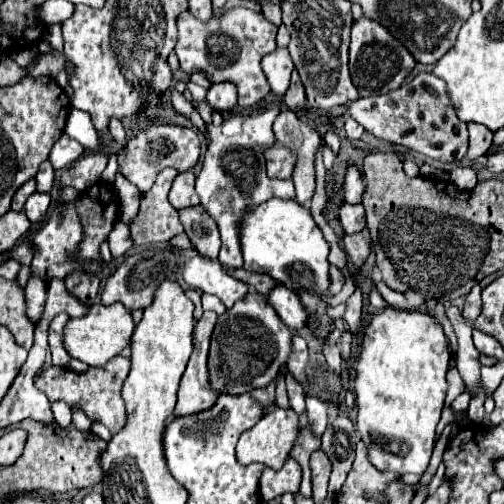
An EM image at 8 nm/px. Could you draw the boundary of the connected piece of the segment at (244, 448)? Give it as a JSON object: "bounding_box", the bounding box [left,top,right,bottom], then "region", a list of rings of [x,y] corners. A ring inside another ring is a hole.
{"bounding_box":[237,408,299,470],"region":[[[273,408],[269,410],[249,432],[245,432],[239,442],[237,442],[237,462],[243,464],[243,466],[249,466],[253,462],[257,464],[265,464],[267,468],[273,468],[273,470],[279,470],[285,460],[289,458],[289,450],[293,446],[293,440],[297,438],[299,434],[299,428],[297,428],[297,420],[299,416],[289,408],[289,410],[283,410],[283,408]]]}

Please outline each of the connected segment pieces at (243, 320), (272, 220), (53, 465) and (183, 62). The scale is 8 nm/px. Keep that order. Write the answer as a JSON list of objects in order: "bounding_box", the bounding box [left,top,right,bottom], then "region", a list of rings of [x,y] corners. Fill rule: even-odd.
[{"bounding_box":[209,288,293,394],"region":[[[251,288],[247,296],[237,300],[235,306],[229,308],[215,324],[215,330],[211,336],[211,350],[209,350],[209,376],[211,376],[213,388],[225,394],[243,394],[243,392],[251,392],[253,388],[265,388],[265,384],[277,378],[279,366],[285,364],[291,352],[291,336],[293,332],[281,322],[277,312],[271,308],[267,296],[261,296]],[[233,336],[239,336],[243,344],[249,342],[247,352],[237,352],[235,348],[231,350],[225,346],[223,340],[229,340]],[[231,354],[235,358],[239,356],[237,370],[233,370],[233,364],[227,364],[233,358]]]},{"bounding_box":[239,198,329,310],"region":[[[273,198],[265,204],[249,208],[239,222],[239,242],[243,252],[243,268],[269,274],[275,282],[293,290],[305,308],[317,310],[317,304],[329,288],[329,244],[313,222],[307,208],[295,200]]]},{"bounding_box":[5,420,107,494],"region":[[[23,420],[21,424],[29,432],[29,438],[19,460],[13,466],[5,468],[11,470],[11,494],[25,494],[39,488],[51,492],[67,492],[75,488],[91,488],[103,480],[101,454],[107,446],[97,434],[93,434],[91,430],[81,432],[75,428],[75,424],[69,424],[67,428],[61,428],[57,422],[37,424],[35,420]]]},{"bounding_box":[175,8,277,108],"region":[[[229,8],[221,16],[213,16],[207,22],[197,20],[189,10],[177,18],[179,38],[175,52],[183,72],[201,72],[211,82],[231,82],[237,88],[237,104],[249,108],[269,94],[269,82],[261,70],[261,58],[277,48],[277,26],[271,24],[261,12],[247,8]]]}]

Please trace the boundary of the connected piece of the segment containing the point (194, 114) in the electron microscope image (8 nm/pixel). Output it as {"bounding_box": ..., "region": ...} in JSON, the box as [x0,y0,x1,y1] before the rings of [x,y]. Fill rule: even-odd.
{"bounding_box":[171,90,209,146],"region":[[[173,90],[171,92],[171,103],[177,112],[179,112],[180,114],[187,118],[190,118],[194,127],[197,128],[197,130],[199,130],[199,132],[201,132],[203,136],[205,136],[205,144],[209,146],[209,132],[207,132],[207,128],[203,126],[200,114],[184,97],[184,95],[176,90]]]}

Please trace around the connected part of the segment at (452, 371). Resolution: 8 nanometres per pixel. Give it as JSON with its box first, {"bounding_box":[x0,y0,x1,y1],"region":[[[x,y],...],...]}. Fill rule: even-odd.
{"bounding_box":[444,366,465,406],"region":[[[455,366],[451,367],[447,372],[447,382],[448,389],[446,392],[446,397],[444,401],[445,406],[449,406],[463,390],[465,390],[465,382],[463,382],[463,378],[461,378],[461,374],[459,374],[459,370]]]}

